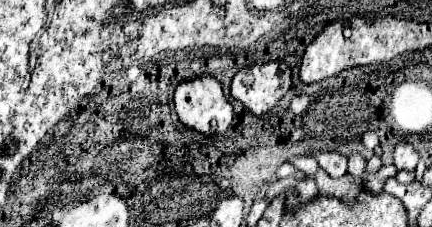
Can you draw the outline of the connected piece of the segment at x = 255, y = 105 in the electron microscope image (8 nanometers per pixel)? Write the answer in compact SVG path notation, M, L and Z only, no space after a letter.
M282 61L242 67L232 79L232 97L254 115L268 113L292 85L292 69Z

